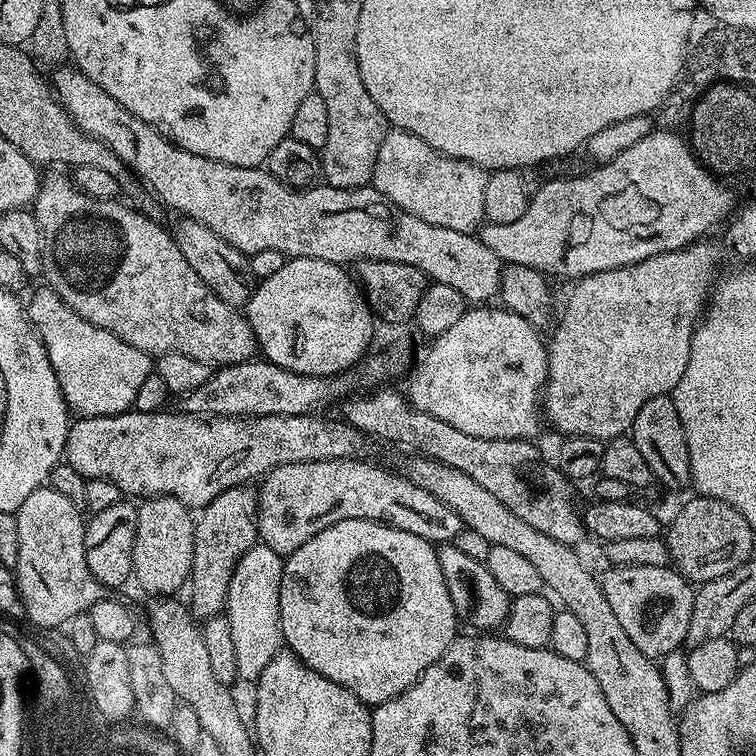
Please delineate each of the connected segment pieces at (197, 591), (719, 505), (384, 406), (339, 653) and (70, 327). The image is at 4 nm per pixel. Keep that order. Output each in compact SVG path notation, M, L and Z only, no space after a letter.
M248 484L218 494L199 513L194 534L194 562L186 585L186 603L197 621L205 622L225 611L228 603L230 578L238 566L241 556L258 543L256 505L258 492Z
M699 494L693 495L693 497L693 500L686 501L677 510L672 525L669 528L667 525L666 543L671 563L676 571L689 582L703 582L714 578L722 578L722 574L730 574L730 570L734 570L740 564L745 564L753 555L752 540L754 540L754 534L750 530L750 522L746 522L746 518L742 518L742 514L738 514L738 510L734 510L734 506L730 506L718 498L710 498Z
M388 386L377 387L380 388L377 392L364 392L361 396L349 395L342 404L344 423L354 425L365 437L377 436L404 448L413 448L421 457L470 474L470 478L490 490L498 502L510 506L522 522L530 522L534 530L542 530L542 534L554 538L554 542L576 546L586 536L581 509L576 509L576 500L572 497L573 485L559 468L551 463L540 464L540 452L533 441L474 438L474 434L466 434L450 426L450 422L442 422L442 418L412 407L403 391L384 387Z
M373 520L334 522L334 526L326 526L326 530L314 534L310 542L302 542L298 550L287 556L280 587L280 625L287 651L293 652L310 670L330 678L330 682L338 682L338 686L350 690L363 704L369 706L392 700L404 693L430 665L438 662L442 654L446 654L446 650L456 641L458 635L458 619L446 588L442 567L439 566L437 549L432 541L418 538L418 534L406 534L406 530L391 528L388 524L379 524Z
M40 286L26 300L26 311L50 358L64 401L77 417L117 416L135 405L142 382L153 375L153 357L122 342L122 338L110 334L110 330L86 322L86 318L70 310L70 306L47 286Z

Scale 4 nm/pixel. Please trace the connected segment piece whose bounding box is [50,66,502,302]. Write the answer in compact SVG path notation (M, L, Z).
M60 66L50 76L50 83L58 101L70 114L81 130L112 148L117 157L136 178L146 187L157 201L168 208L180 212L181 217L202 222L218 238L230 242L239 252L251 254L258 250L278 250L285 258L301 256L318 258L322 262L351 265L362 260L381 260L382 262L402 262L422 270L429 281L445 283L458 290L468 302L488 302L500 291L502 262L490 246L482 246L479 235L472 232L459 232L441 226L434 226L407 213L398 205L383 196L373 186L363 188L334 188L313 186L306 189L288 188L278 178L274 178L263 167L243 168L218 162L214 158L202 158L190 150L180 148L163 136L149 123L142 122L130 114L121 103L110 97L100 86L91 82L75 66Z

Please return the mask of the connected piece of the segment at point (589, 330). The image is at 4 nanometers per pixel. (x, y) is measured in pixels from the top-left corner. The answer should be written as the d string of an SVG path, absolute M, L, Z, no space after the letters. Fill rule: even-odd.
M697 242L688 245L687 248L679 248L673 252L663 252L657 256L646 258L642 262L634 262L630 266L622 266L614 270L602 270L598 274L585 276L583 280L575 285L572 297L568 300L568 309L564 312L564 317L555 325L556 333L552 340L547 341L548 349L548 382L544 385L542 393L542 412L548 420L568 436L585 436L595 440L610 441L619 436L631 433L634 418L638 418L638 410L650 402L650 398L658 398L672 393L682 382L682 374L686 374L686 366L690 362L690 350L692 349L692 335L696 333L696 326L700 323L705 311L706 305L710 300L710 293L714 287L714 281L717 279L716 263L720 260L720 252L708 242Z

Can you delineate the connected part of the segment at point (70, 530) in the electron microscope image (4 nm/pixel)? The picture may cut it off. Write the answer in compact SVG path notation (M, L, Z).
M51 486L34 490L26 502L14 513L18 522L18 562L14 569L15 590L24 605L25 617L29 617L40 628L59 629L74 614L87 612L94 602L105 599L104 585L90 574L90 566L86 566L86 550L84 549L85 517L80 517L81 509L70 498L58 494Z

